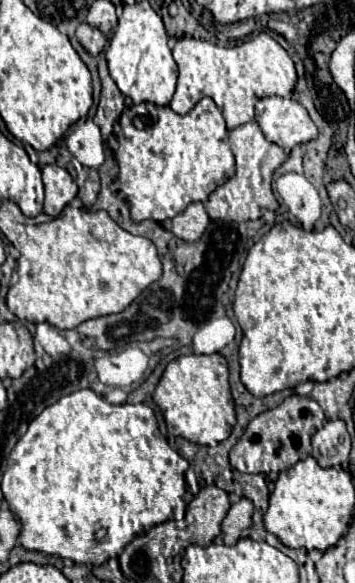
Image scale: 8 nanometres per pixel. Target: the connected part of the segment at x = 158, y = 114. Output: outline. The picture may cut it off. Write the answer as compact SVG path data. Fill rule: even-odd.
M203 97L187 115L177 115L169 107L155 107L151 103L141 103L127 107L119 119L119 149L115 153L119 174L117 179L120 190L125 193L125 199L131 209L131 219L135 223L141 221L165 221L183 213L189 203L201 201L223 185L227 179L235 175L235 157L229 147L229 135L225 129L225 119L221 109L213 99Z

